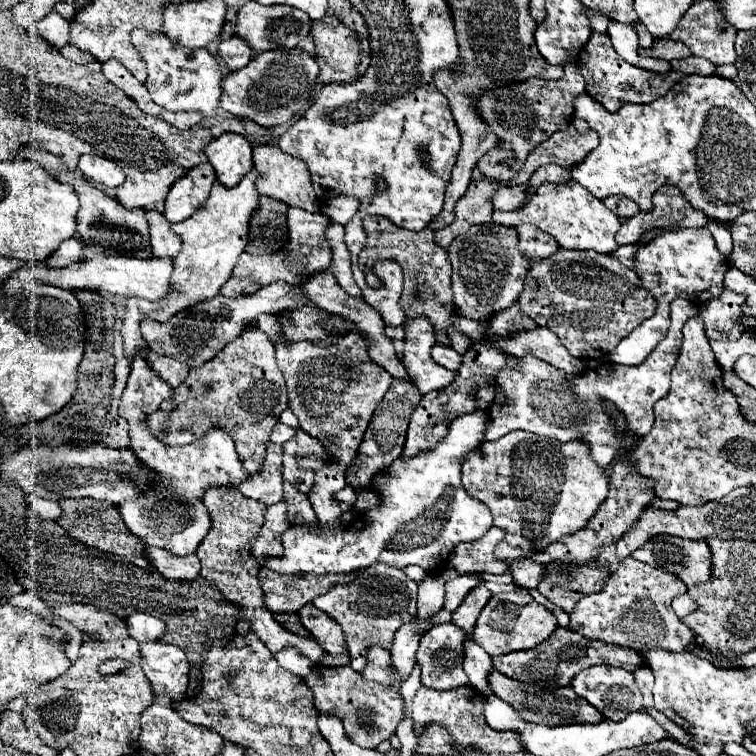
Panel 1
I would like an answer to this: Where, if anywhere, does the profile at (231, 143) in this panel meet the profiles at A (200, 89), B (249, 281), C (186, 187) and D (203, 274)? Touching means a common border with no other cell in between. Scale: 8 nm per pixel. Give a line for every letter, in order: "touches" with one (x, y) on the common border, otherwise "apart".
A: apart
B: apart
C: touches (213, 169)
D: touches (235, 185)

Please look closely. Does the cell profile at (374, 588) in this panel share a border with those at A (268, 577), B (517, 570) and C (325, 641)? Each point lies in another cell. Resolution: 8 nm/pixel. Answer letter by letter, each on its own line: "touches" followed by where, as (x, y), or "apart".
A: touches (336, 584)
B: apart
C: touches (339, 626)

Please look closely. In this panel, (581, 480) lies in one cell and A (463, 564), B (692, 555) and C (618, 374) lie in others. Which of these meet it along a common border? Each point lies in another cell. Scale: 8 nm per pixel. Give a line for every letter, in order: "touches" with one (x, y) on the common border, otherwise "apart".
A: touches (499, 542)
B: apart
C: touches (552, 439)

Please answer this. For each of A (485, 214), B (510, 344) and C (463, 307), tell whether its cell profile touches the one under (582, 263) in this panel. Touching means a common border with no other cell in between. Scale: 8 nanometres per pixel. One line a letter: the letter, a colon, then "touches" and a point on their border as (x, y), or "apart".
A: apart
B: touches (561, 343)
C: touches (523, 283)

